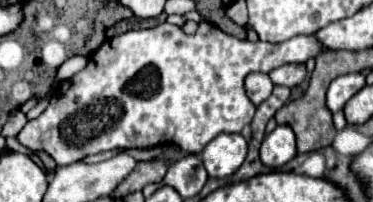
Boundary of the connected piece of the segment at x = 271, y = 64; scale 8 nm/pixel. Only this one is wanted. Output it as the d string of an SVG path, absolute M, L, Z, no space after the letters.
M200 22L194 34L184 34L180 26L158 24L146 30L130 30L106 40L88 56L84 70L64 80L52 94L46 110L30 120L16 136L30 150L48 152L58 166L68 166L86 156L114 148L152 148L164 142L178 144L182 150L198 154L222 132L244 132L254 116L254 104L244 92L244 80L250 72L272 72L284 64L302 64L322 50L314 36L294 36L286 42L250 42L222 32L210 22Z

